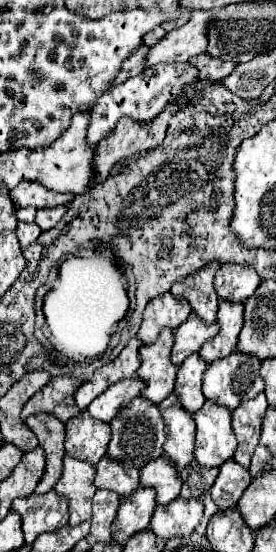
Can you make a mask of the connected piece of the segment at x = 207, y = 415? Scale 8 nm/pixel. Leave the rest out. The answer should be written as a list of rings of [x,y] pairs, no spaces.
[[[208,402],[194,414],[196,420],[196,460],[206,466],[222,466],[234,456],[236,436],[230,426],[230,410]]]

